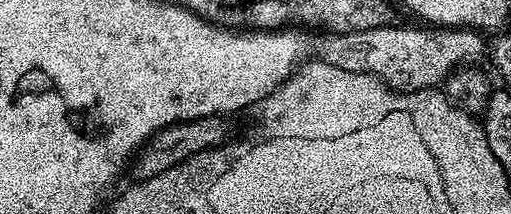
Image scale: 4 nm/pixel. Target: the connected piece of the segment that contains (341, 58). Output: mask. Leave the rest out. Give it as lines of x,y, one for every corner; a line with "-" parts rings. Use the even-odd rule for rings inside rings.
386,26
359,30
358,32
334,32
322,35
317,44
316,59
322,64
339,66
339,70
351,70
355,74
371,74
378,76
387,87
395,92
418,92
424,88
436,89
445,82
454,69
477,62
481,55
486,55
487,44
481,41
482,33
477,30
458,30
456,28
438,28
436,26
420,26
421,28
397,28

